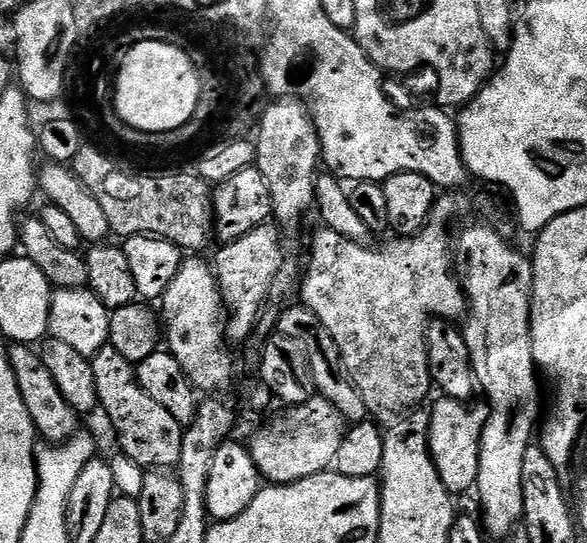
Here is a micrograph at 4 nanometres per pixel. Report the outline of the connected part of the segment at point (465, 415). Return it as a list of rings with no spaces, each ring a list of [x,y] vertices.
[[[438,398],[434,408],[429,409],[430,414],[430,456],[434,460],[436,470],[440,474],[440,482],[451,494],[466,492],[475,487],[478,483],[478,455],[480,454],[480,442],[482,441],[482,431],[488,422],[489,407],[485,403],[467,403],[464,400],[451,400],[449,398]]]

